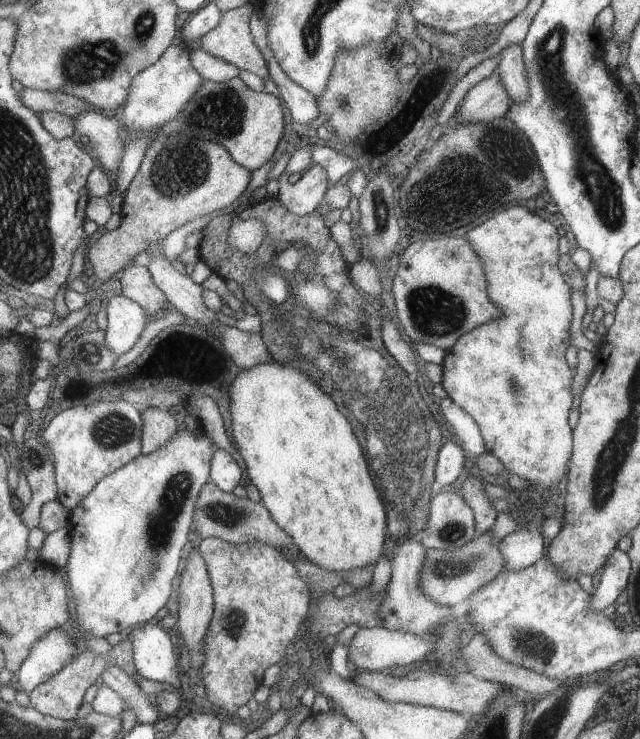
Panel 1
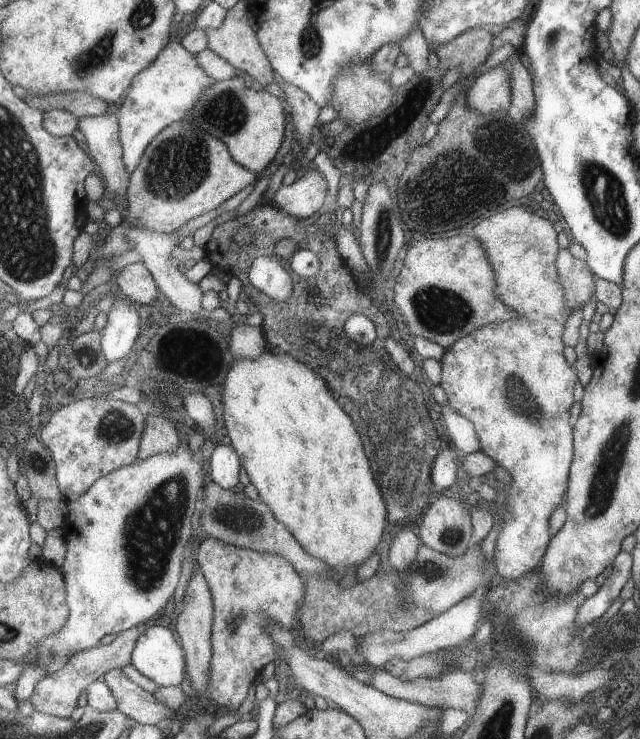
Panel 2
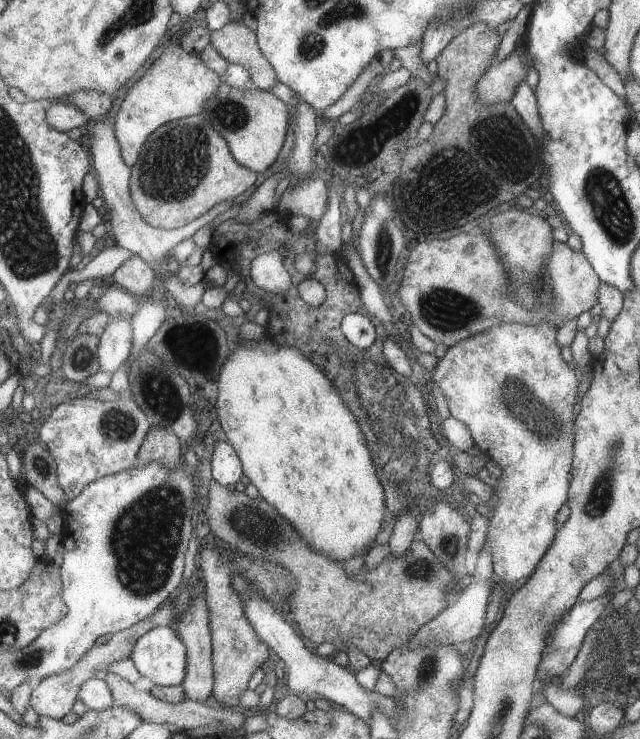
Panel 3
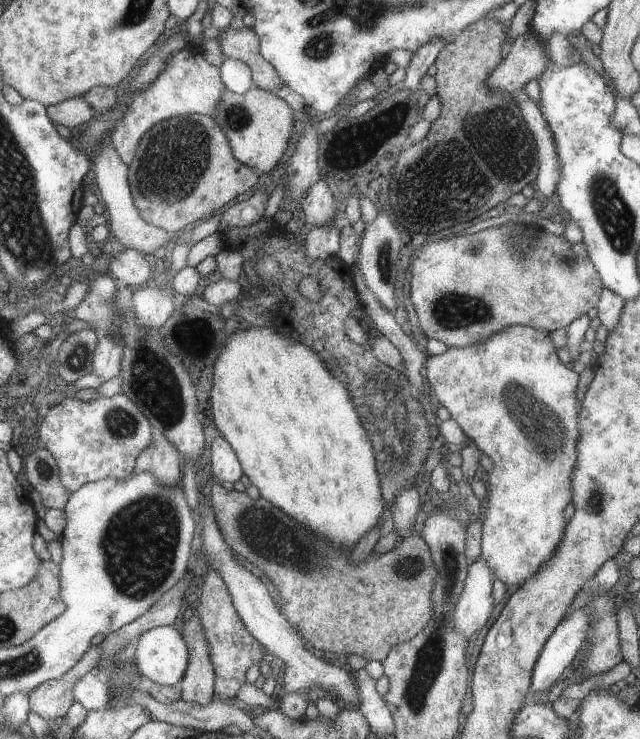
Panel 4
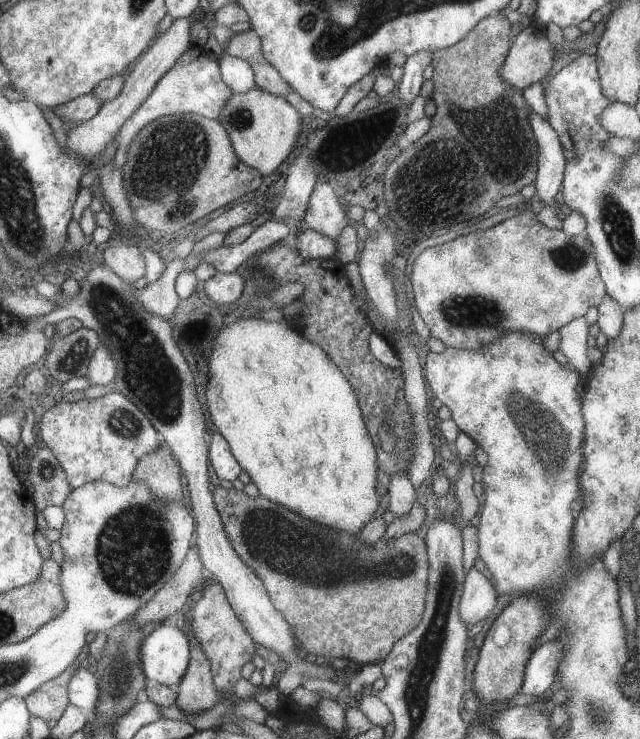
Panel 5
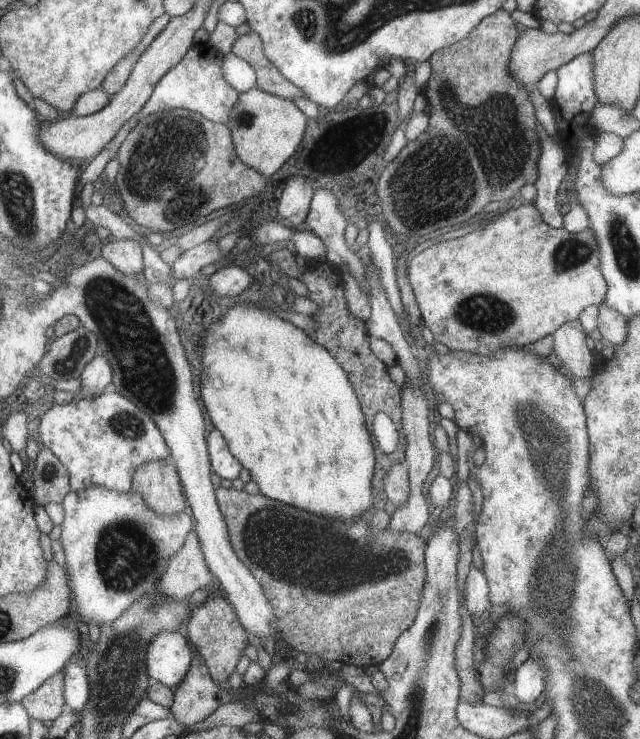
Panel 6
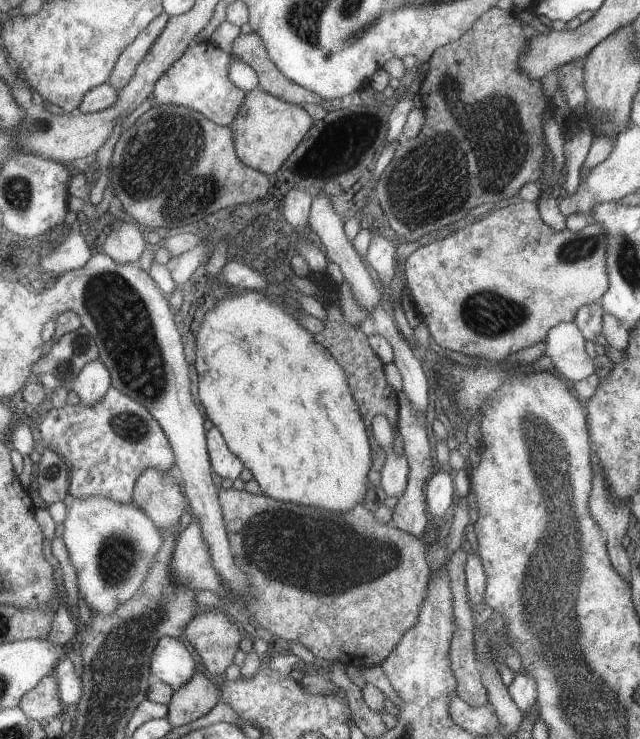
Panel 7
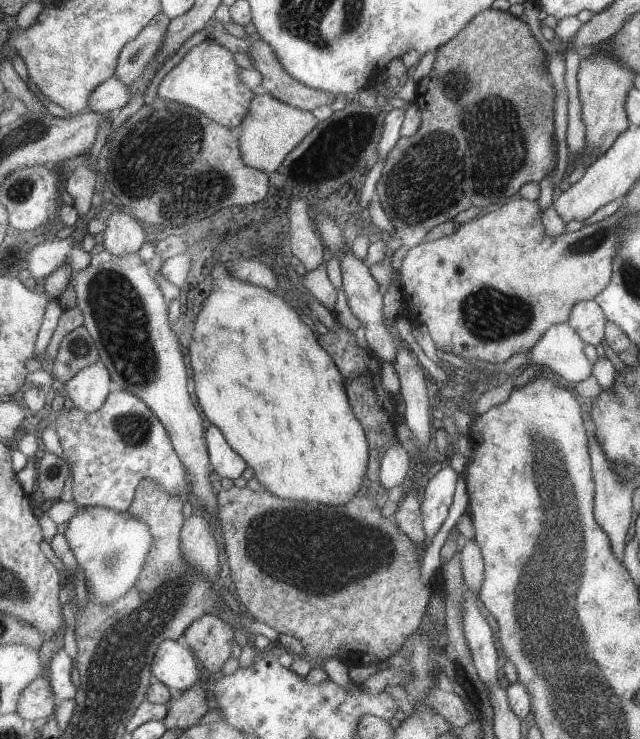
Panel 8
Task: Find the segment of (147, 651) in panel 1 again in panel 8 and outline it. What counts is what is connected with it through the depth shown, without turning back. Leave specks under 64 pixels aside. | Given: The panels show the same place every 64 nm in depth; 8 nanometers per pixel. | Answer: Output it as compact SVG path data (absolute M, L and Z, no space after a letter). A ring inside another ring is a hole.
M163 640L154 654L150 671L161 684L165 684L173 693L191 688L199 682L201 670L189 652L189 648L183 648L175 644L173 640Z

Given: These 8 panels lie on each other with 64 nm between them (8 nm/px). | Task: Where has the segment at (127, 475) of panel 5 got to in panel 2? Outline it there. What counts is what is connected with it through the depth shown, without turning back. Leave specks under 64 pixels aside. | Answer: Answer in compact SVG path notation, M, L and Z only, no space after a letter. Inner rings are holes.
M83 398L55 409L45 426L39 431L41 441L55 461L55 482L58 483L61 498L67 503L75 502L98 478L123 466L130 465L138 458L138 445L141 444L142 432L146 428L146 417L134 404L103 398Z

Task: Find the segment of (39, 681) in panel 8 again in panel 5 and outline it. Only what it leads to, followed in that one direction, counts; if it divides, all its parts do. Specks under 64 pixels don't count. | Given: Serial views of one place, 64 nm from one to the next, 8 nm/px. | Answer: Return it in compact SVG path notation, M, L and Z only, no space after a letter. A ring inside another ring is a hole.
M84 654L82 658L75 660L69 668L63 670L58 677L39 685L33 692L24 697L25 706L30 716L37 716L44 721L57 720L70 704L68 696L68 685L70 684L71 674L88 666L91 658Z

